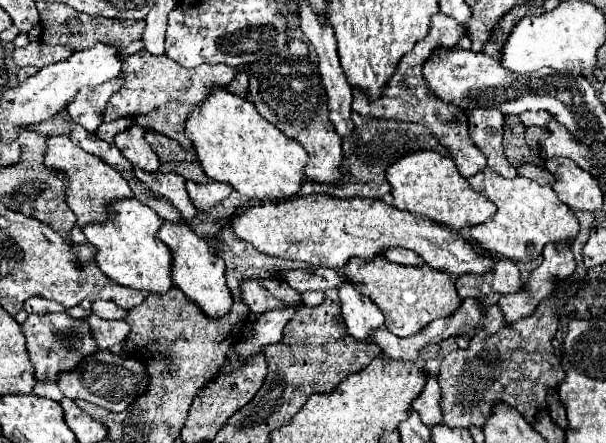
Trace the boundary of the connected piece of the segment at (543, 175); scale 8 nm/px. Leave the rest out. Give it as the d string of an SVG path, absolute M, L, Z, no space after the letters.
M524 163L524 165L520 165L516 171L518 171L518 175L528 177L528 179L538 181L538 183L552 183L552 177L548 175L548 171L540 169L540 167L532 165L532 163Z

